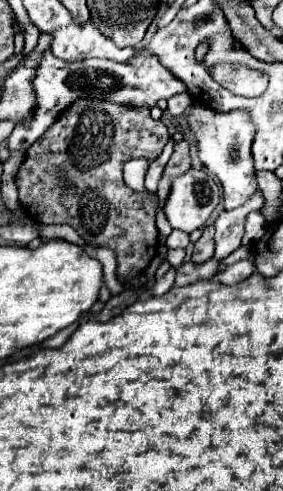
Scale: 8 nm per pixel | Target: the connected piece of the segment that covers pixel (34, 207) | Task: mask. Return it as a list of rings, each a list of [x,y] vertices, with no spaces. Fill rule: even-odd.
[[[78,99],[66,109],[60,119],[26,151],[26,159],[18,169],[16,185],[22,209],[32,215],[38,223],[66,223],[72,225],[78,235],[92,247],[108,247],[116,251],[118,259],[118,279],[122,283],[132,281],[144,273],[144,267],[156,257],[158,251],[158,229],[154,219],[154,209],[158,197],[152,193],[134,193],[122,181],[122,167],[130,159],[148,157],[154,161],[164,145],[170,141],[168,129],[162,121],[150,117],[150,109],[142,107],[122,107],[114,103],[102,103],[94,99]],[[54,171],[66,171],[72,177],[72,187],[62,187],[54,179]]]

